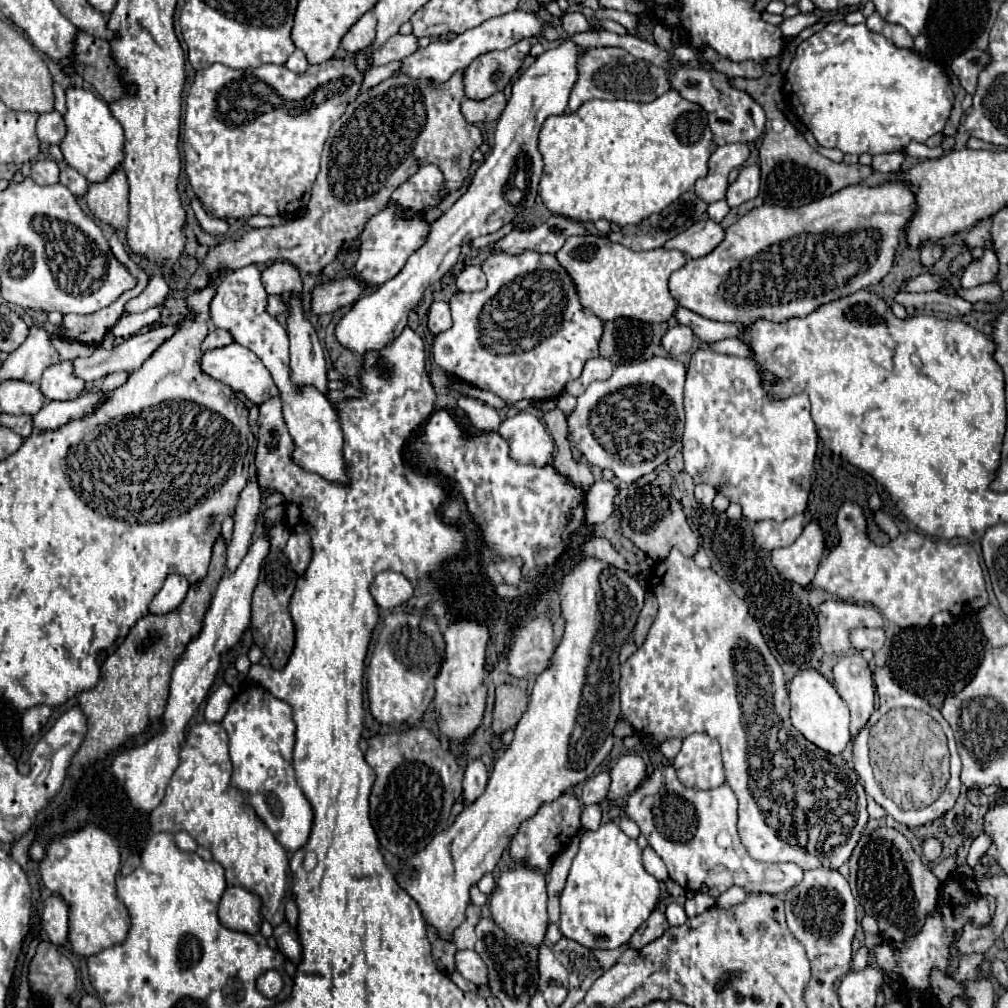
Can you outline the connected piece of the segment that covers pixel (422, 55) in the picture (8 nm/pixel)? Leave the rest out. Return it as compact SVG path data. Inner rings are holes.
M513 10L509 14L503 14L503 16L497 16L497 18L489 18L481 26L465 30L463 34L457 34L451 40L447 40L447 38L433 40L429 46L419 48L413 56L403 58L401 66L399 66L399 70L395 74L405 74L409 78L423 78L423 80L431 80L431 82L443 84L457 70L465 70L471 64L471 60L477 58L479 54L485 54L485 52L491 52L491 50L505 50L505 48L513 46L515 42L523 40L523 38L531 38L531 36L543 36L547 40L557 40L559 38L555 28L545 28L535 14L525 12L525 10Z

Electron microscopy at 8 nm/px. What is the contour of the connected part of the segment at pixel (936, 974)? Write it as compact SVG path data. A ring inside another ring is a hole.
M933 968L931 974L929 974L929 990L939 1000L941 1006L947 1006L953 996L959 996L959 998L965 1000L961 986L955 980L945 978L945 974L941 970L937 970L937 968Z

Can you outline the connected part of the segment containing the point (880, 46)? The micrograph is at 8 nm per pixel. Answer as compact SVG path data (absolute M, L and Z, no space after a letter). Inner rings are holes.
M827 24L797 46L785 76L787 82L783 82L783 96L801 122L811 130L815 140L825 148L839 148L849 154L867 152L875 156L897 152L899 148L909 146L911 140L925 142L929 136L943 130L955 102L949 78L941 66L913 50L897 48L885 36L869 32L865 24Z

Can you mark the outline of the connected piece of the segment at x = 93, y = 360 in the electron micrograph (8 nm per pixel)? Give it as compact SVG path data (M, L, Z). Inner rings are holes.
M159 326L145 334L135 334L111 350L97 348L89 358L73 358L75 376L89 382L101 380L111 372L137 370L157 348L175 332L175 326Z

